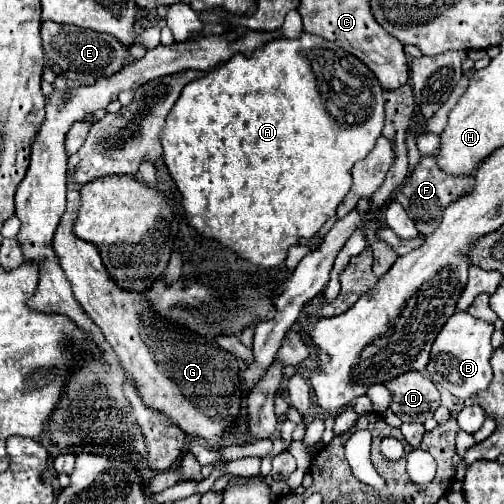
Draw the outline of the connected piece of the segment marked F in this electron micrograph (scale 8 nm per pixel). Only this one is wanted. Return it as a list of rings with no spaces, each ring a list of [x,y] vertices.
[[[421,156],[421,162],[415,166],[415,170],[409,174],[409,178],[395,190],[395,202],[399,202],[407,214],[411,216],[411,220],[415,222],[415,226],[419,228],[421,234],[431,234],[437,224],[441,222],[443,210],[447,208],[449,202],[453,202],[455,198],[459,198],[465,192],[471,192],[475,186],[473,176],[451,176],[443,170],[439,170],[437,166],[437,156]]]

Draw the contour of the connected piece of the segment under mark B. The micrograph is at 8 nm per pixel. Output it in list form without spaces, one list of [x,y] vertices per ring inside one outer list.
[[[455,312],[441,328],[439,336],[435,338],[435,344],[431,348],[431,358],[427,364],[427,376],[457,398],[469,398],[485,390],[493,378],[489,366],[489,358],[493,354],[491,334],[493,334],[493,324],[477,320],[467,312]]]

